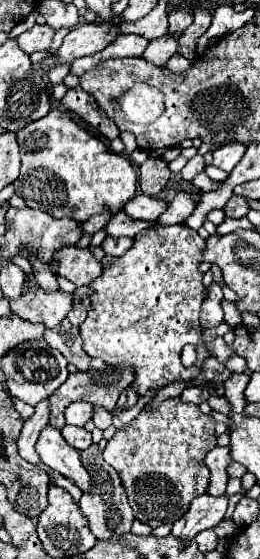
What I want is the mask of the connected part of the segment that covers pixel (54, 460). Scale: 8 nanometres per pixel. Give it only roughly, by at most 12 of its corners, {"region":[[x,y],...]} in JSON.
{"region":[[46,425],[36,441],[44,465],[90,491],[80,451]]}

